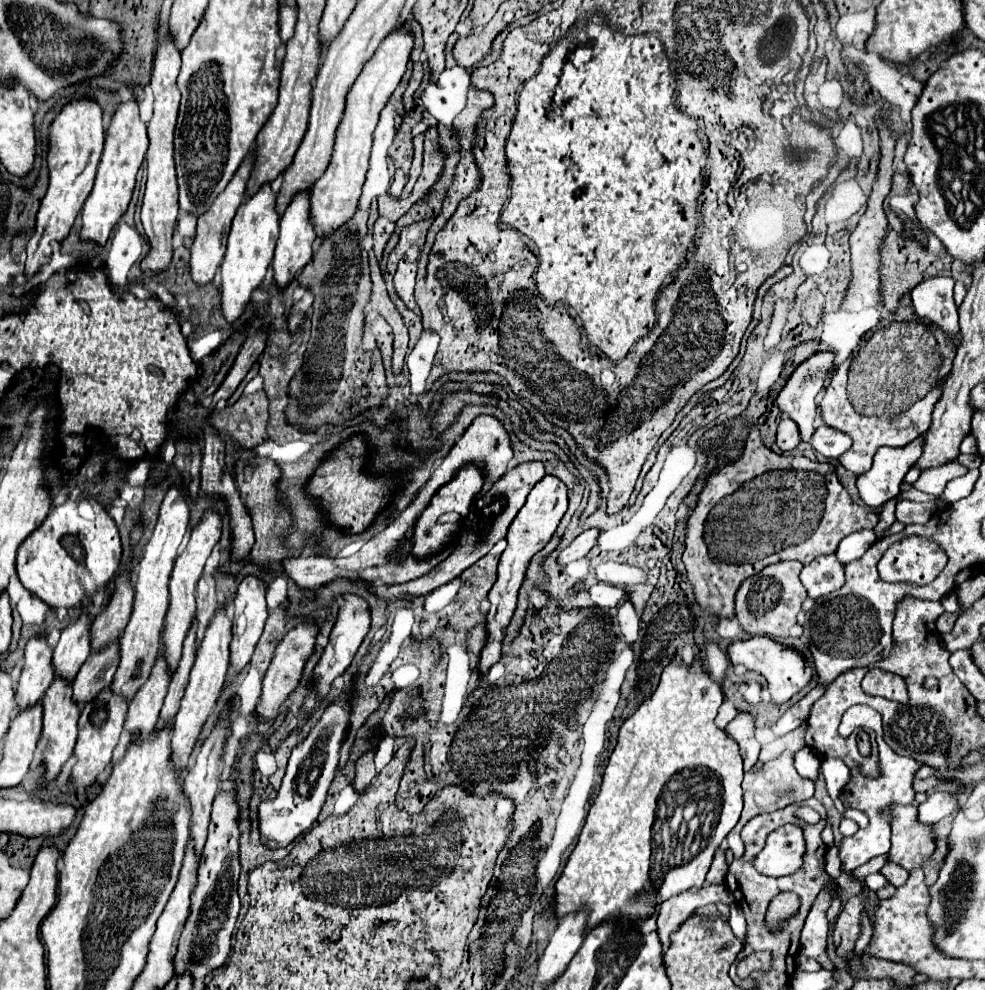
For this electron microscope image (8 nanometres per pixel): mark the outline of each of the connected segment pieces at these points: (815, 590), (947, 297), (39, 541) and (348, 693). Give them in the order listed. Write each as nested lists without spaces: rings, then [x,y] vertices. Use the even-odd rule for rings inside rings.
[[[834,554],[818,556],[802,568],[800,582],[804,584],[808,598],[824,596],[826,592],[834,592],[844,584],[844,566]]]
[[[930,276],[922,280],[912,292],[914,310],[920,318],[944,328],[950,336],[958,332],[958,312],[952,298],[952,276]]]
[[[88,492],[80,498],[66,498],[64,504],[54,506],[48,518],[20,544],[16,556],[16,570],[26,590],[40,596],[52,608],[72,608],[80,600],[90,598],[96,592],[98,584],[108,584],[110,578],[118,572],[118,562],[122,556],[122,544],[118,536],[118,528],[106,508]]]
[[[354,684],[340,692],[334,702],[330,702],[322,714],[322,718],[312,726],[310,734],[294,746],[292,756],[288,760],[286,776],[282,780],[280,792],[276,800],[264,800],[258,808],[260,816],[260,836],[264,838],[264,844],[274,848],[274,846],[288,846],[294,842],[304,830],[308,830],[314,820],[318,818],[326,796],[328,788],[336,776],[338,762],[340,762],[340,748],[346,738],[346,730],[350,726],[350,714],[352,714],[352,698],[354,698]]]

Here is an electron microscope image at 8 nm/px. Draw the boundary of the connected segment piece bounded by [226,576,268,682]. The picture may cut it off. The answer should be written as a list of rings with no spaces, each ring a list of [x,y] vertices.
[[[246,576],[234,600],[234,638],[230,648],[230,668],[228,668],[228,682],[250,662],[254,654],[254,646],[262,636],[264,622],[268,618],[266,608],[266,584],[256,576]]]

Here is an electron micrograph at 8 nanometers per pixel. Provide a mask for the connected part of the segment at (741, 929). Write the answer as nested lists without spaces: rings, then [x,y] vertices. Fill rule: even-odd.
[[[736,902],[730,904],[730,926],[736,932],[736,936],[744,942],[746,940],[746,920],[744,920],[742,908]]]

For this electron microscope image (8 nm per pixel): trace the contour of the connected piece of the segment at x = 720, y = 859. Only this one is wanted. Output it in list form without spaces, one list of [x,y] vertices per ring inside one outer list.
[[[718,849],[706,875],[706,881],[714,885],[723,885],[725,884],[727,873],[728,864],[725,860],[724,851]]]

